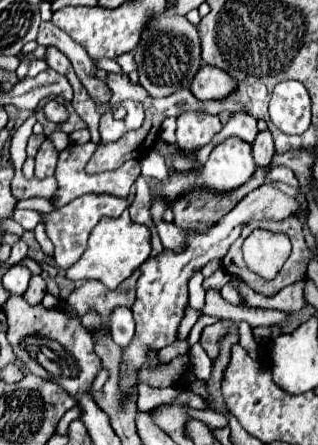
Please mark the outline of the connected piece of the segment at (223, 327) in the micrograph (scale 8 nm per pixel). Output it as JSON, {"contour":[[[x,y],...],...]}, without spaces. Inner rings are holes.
{"contour":[[[222,321],[204,327],[202,337],[200,337],[200,343],[202,343],[202,347],[206,349],[206,353],[208,353],[210,359],[214,359],[214,357],[218,355],[218,341],[220,341],[220,337],[222,337],[226,331],[228,331],[228,325],[222,323]]]}

